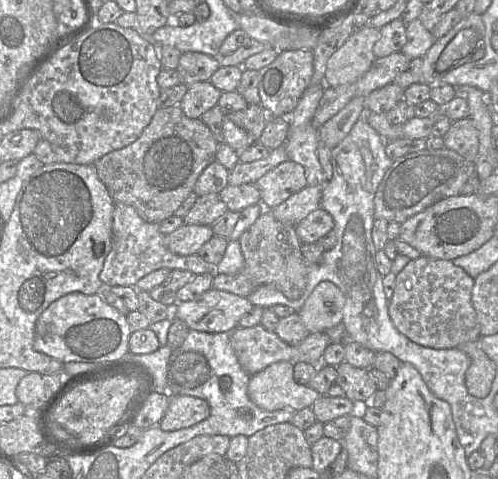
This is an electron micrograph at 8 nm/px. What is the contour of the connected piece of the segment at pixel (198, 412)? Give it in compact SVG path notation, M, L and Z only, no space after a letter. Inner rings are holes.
M189 395L171 396L169 406L158 426L163 431L191 427L210 415L210 406L204 399Z

